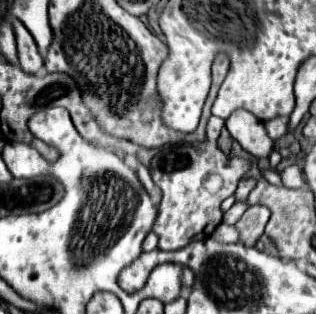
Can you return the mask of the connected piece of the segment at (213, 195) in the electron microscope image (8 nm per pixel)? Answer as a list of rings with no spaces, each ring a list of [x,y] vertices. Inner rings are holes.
[[[210,117],[206,127],[206,143],[164,145],[150,161],[152,181],[162,189],[162,201],[158,205],[158,217],[152,231],[158,235],[158,247],[164,251],[176,251],[192,241],[210,237],[222,223],[220,203],[234,193],[238,181],[250,169],[248,161],[228,157],[216,147],[220,129],[220,119]]]

